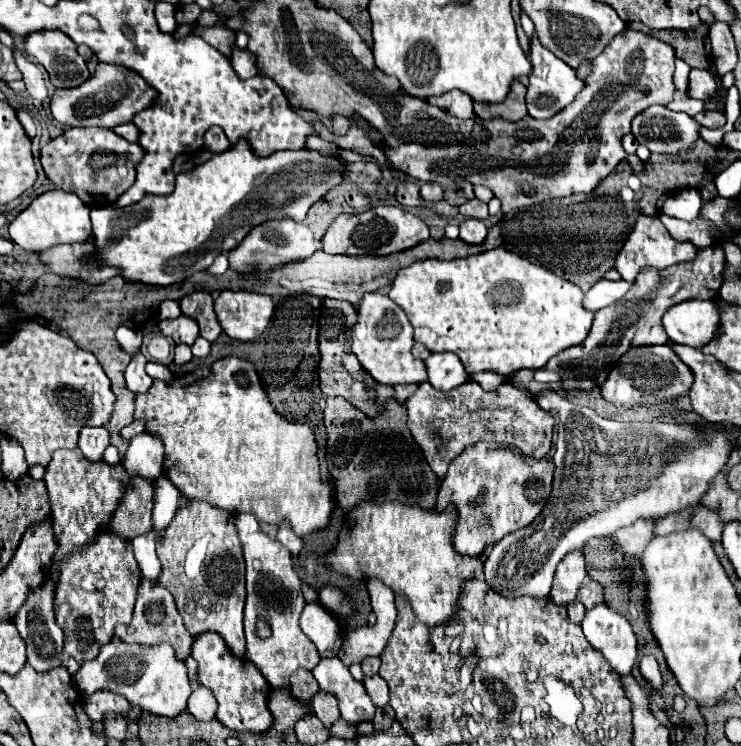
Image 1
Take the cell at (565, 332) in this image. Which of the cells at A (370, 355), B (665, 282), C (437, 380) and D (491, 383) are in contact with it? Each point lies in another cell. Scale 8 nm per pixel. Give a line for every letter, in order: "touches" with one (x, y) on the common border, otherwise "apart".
A: touches (405, 314)
B: touches (583, 339)
C: touches (458, 359)
D: touches (491, 370)

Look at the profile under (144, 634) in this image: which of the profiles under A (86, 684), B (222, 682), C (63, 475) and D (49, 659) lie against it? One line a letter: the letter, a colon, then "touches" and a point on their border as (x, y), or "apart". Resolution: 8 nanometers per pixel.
A: touches (153, 645)
B: touches (191, 646)
C: touches (133, 611)
D: apart

